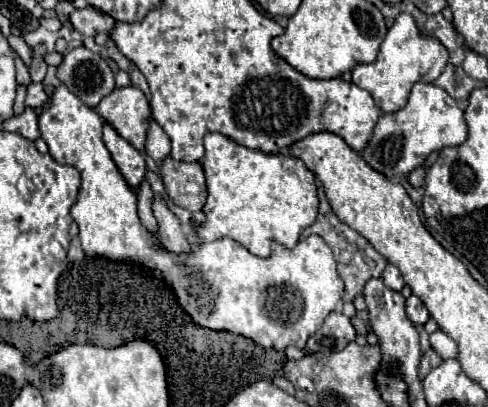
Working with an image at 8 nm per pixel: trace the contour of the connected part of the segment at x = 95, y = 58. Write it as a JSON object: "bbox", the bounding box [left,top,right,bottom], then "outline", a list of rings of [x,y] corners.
{"bbox":[58,46,116,108],"outline":[[[84,46],[64,54],[58,66],[58,78],[90,108],[96,108],[98,102],[116,88],[114,74],[106,60]]]}

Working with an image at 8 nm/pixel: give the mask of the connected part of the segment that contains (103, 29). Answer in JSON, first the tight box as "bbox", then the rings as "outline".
{"bbox":[68,8,116,36],"outline":[[[82,8],[82,10],[74,10],[72,14],[68,14],[70,24],[74,26],[74,30],[78,30],[82,36],[96,36],[96,34],[110,34],[116,20],[96,8]]]}

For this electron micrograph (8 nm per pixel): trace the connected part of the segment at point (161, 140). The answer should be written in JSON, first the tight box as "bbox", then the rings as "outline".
{"bbox":[146,122,170,160],"outline":[[[150,122],[150,128],[148,128],[146,154],[154,160],[164,160],[166,156],[170,156],[170,138],[156,122]]]}

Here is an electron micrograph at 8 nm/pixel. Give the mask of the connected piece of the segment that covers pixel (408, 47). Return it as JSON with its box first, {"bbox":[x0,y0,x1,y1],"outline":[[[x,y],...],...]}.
{"bbox":[352,14,448,112],"outline":[[[400,14],[394,26],[384,36],[376,62],[358,64],[352,70],[352,82],[368,90],[382,112],[398,112],[400,108],[404,108],[412,84],[420,80],[434,82],[442,74],[446,62],[448,62],[448,50],[436,38],[420,36],[414,18],[410,14]]]}

